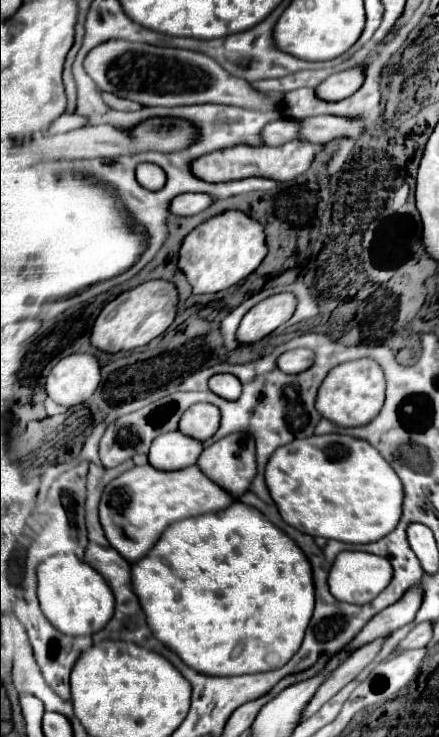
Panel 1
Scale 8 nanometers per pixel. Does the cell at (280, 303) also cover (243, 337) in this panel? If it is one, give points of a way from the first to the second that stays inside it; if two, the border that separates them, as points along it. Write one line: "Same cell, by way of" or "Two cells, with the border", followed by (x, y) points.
Same cell, by way of (263, 323)

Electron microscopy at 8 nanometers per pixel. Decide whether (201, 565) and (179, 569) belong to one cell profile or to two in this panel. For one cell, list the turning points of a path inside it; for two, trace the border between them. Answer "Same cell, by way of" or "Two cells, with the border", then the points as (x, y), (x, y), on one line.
Same cell, by way of (200, 560)

